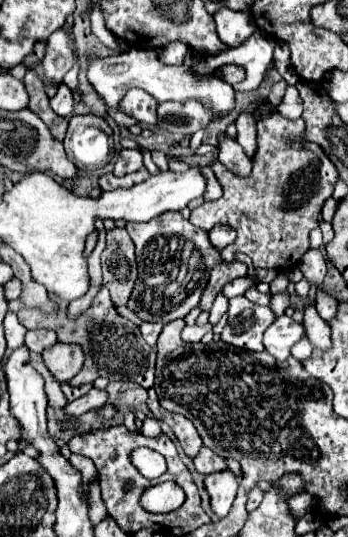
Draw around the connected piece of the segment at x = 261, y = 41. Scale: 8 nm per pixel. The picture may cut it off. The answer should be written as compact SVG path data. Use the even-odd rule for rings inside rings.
M258 29L238 49L228 49L222 55L226 65L240 65L246 69L246 79L242 83L234 85L236 91L254 91L262 83L264 73L266 73L268 65L272 63L274 45L276 45L274 37Z

